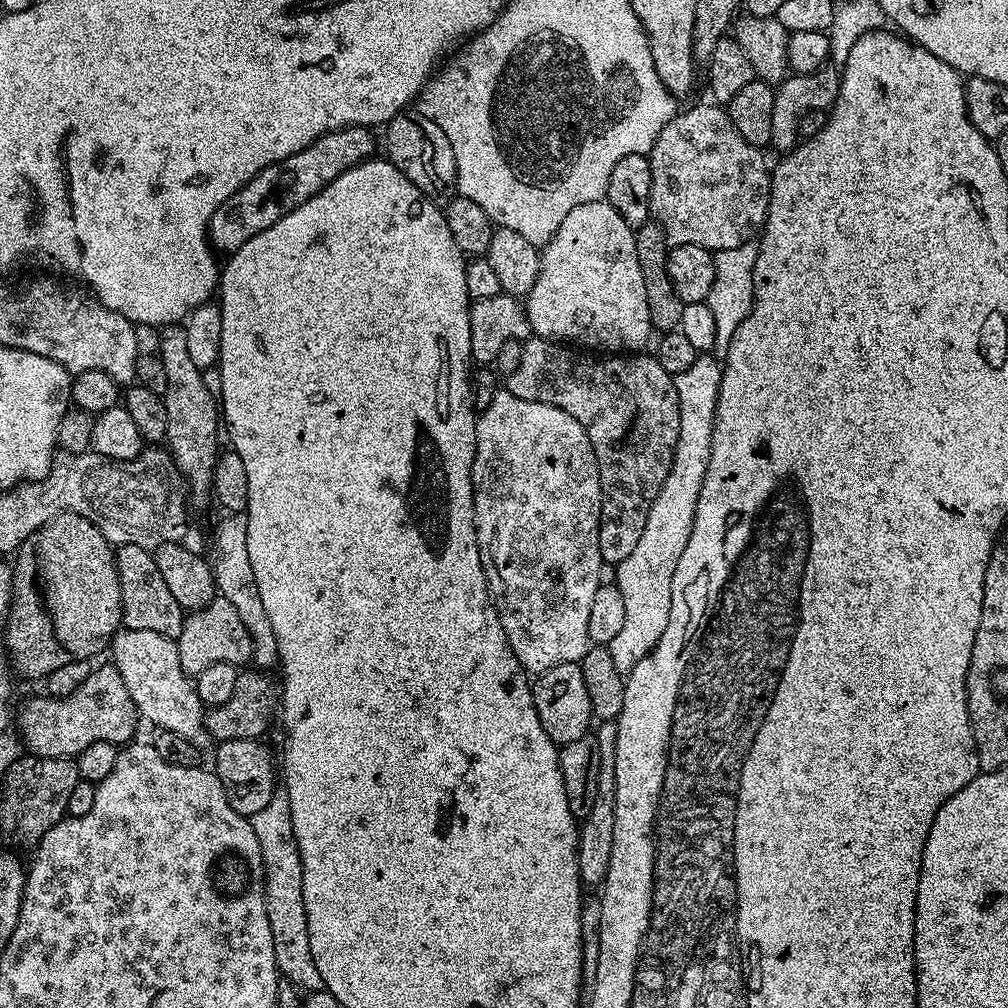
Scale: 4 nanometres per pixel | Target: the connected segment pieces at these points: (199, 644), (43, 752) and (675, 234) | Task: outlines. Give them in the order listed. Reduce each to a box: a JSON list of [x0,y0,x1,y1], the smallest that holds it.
[[175,594,254,678],[14,662,138,758],[648,103,772,253]]

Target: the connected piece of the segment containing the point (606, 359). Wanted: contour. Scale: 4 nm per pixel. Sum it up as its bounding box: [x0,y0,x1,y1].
[506,338,678,566]

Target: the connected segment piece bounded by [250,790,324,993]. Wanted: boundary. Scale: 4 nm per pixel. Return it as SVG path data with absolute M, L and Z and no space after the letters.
M283 790L276 791L258 814L250 817L254 838L262 850L262 883L266 918L270 918L270 934L274 938L274 958L277 973L287 983L305 993L324 988L322 974L314 966L310 954L310 938L306 926L306 906L302 902L302 858L294 838L294 822L290 822L290 798Z

